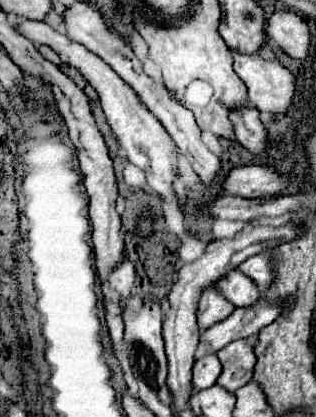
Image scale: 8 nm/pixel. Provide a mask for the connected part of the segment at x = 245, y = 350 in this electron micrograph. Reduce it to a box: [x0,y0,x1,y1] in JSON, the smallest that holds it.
[217,340,255,392]

